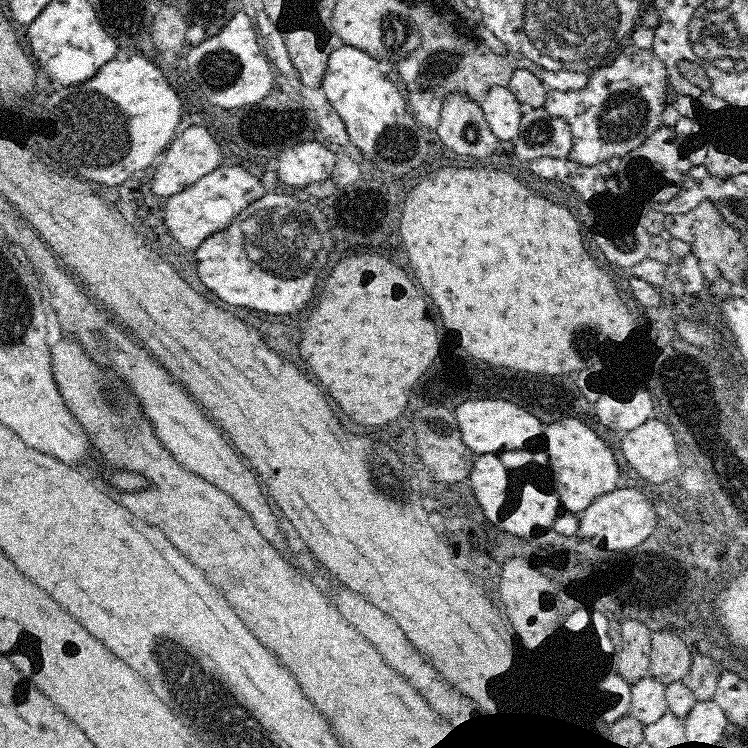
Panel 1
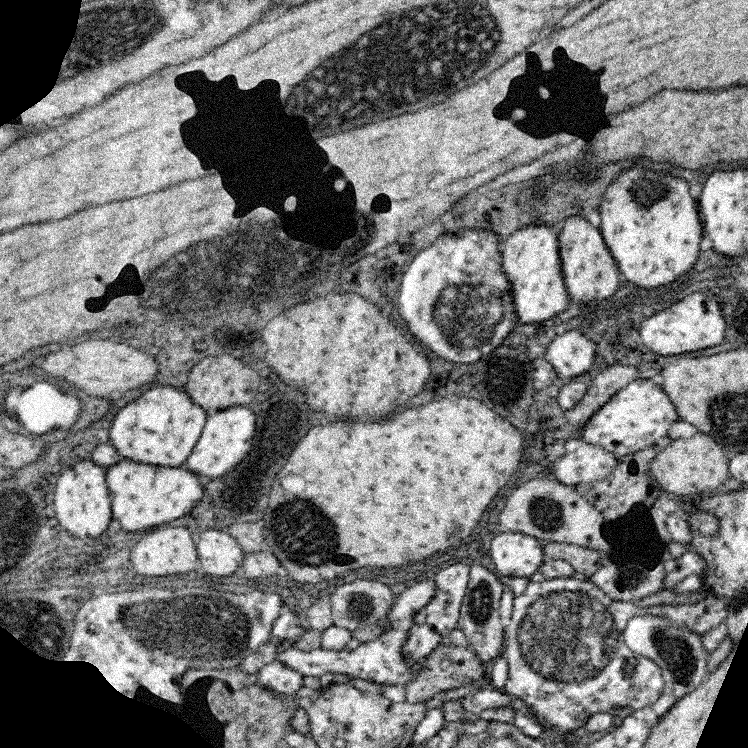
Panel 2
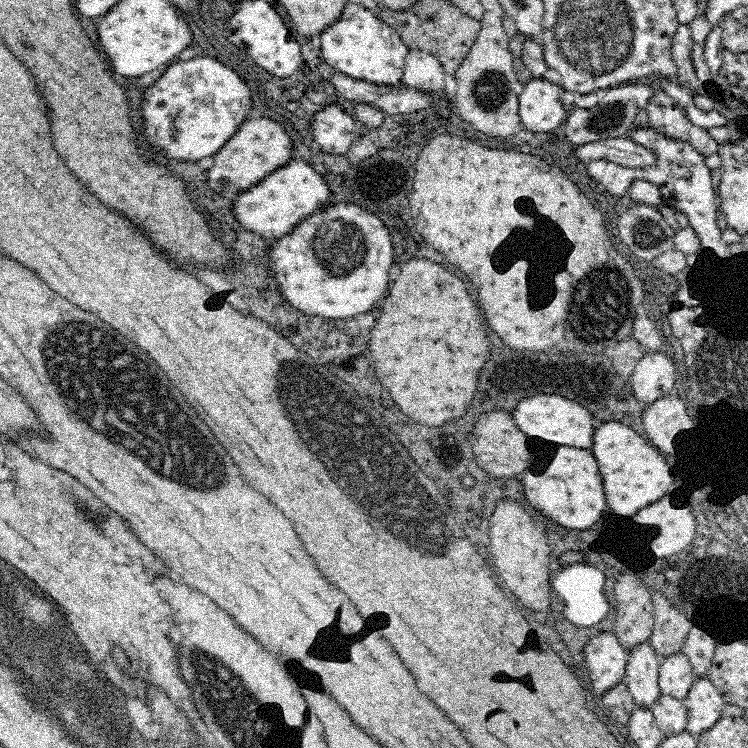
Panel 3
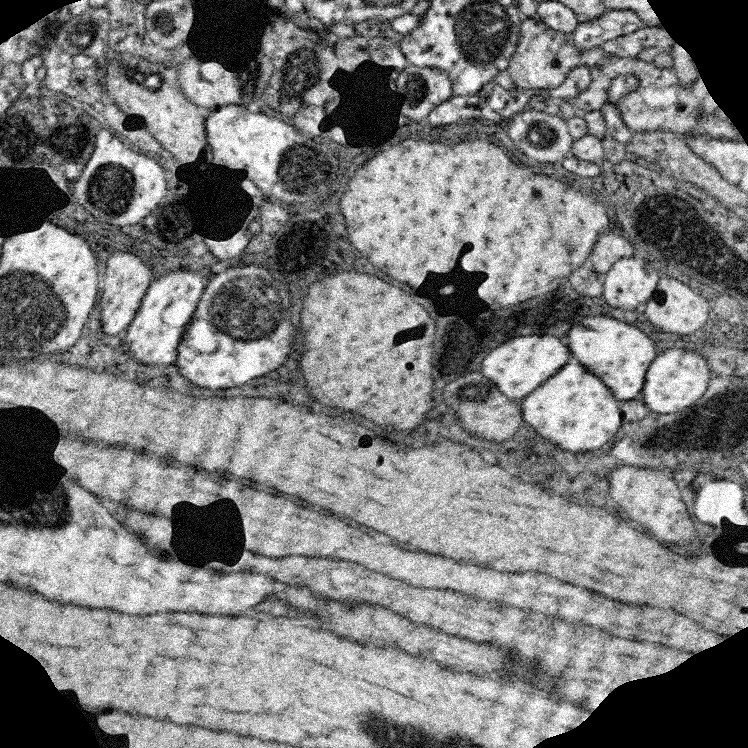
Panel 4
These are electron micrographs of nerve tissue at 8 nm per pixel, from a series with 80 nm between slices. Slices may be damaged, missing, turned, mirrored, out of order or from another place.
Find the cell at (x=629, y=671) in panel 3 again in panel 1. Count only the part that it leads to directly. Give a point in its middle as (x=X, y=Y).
(x=649, y=699)

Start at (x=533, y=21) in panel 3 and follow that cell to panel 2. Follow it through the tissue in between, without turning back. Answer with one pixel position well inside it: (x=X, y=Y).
(x=634, y=577)

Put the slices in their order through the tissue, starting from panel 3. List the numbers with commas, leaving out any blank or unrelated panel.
3, 2, 1, 4

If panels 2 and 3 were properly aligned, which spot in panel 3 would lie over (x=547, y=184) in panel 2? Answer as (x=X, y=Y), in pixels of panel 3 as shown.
(x=185, y=224)

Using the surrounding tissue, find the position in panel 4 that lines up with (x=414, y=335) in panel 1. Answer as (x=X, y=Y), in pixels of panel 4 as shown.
(x=410, y=320)

